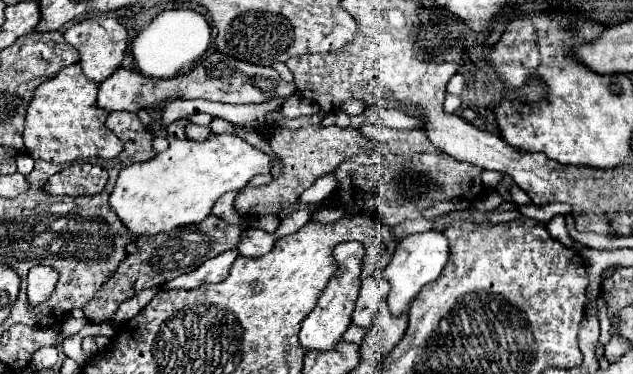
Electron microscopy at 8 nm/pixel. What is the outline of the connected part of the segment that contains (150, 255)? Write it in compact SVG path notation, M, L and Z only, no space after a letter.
M208 215L202 223L190 227L178 227L178 231L170 231L170 235L156 235L154 239L138 239L136 241L138 253L124 257L124 261L106 279L106 283L102 283L102 287L94 293L90 303L82 307L82 311L90 321L110 321L122 301L130 299L142 289L172 281L178 275L198 269L204 261L220 255L226 249L236 247L240 243L240 235L242 235L240 227L228 225L216 215Z

